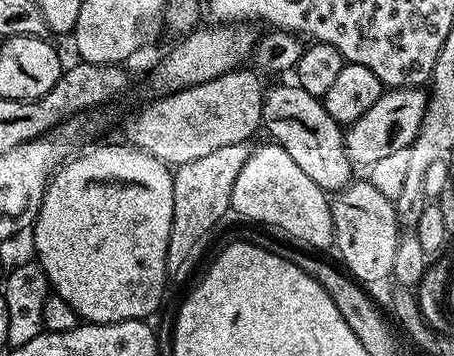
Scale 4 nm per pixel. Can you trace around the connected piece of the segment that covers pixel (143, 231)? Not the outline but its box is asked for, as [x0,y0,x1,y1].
[35,144,173,323]

